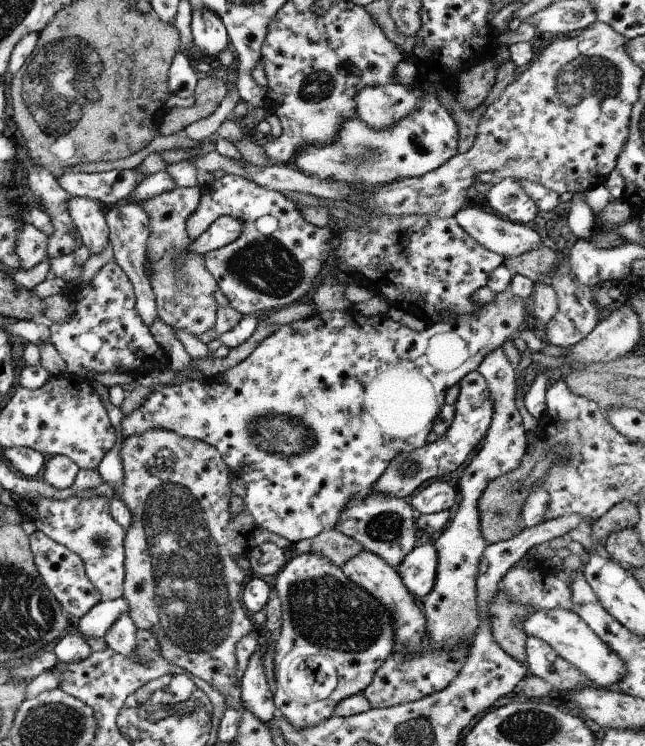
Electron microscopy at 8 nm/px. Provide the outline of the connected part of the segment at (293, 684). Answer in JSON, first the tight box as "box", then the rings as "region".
{"box":[273,551,396,730],"region":[[[310,551],[296,556],[289,557],[284,568],[276,576],[276,594],[281,602],[282,607],[282,626],[280,637],[276,642],[276,655],[274,656],[274,674],[276,681],[276,692],[273,693],[277,712],[286,717],[286,720],[298,730],[310,729],[314,725],[320,725],[325,720],[334,716],[334,709],[340,704],[340,701],[347,699],[349,696],[361,693],[372,682],[374,673],[382,663],[396,650],[395,632],[393,627],[393,618],[391,614],[382,606],[378,599],[368,594],[363,588],[353,583],[344,571],[334,564],[326,555],[318,551]]]}

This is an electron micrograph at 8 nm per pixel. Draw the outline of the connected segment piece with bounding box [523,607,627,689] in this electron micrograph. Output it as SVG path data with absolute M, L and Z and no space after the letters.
M562 607L542 609L531 614L524 622L523 629L528 637L538 637L547 642L566 662L571 662L575 669L587 676L596 687L614 688L626 675L626 662L622 660L574 611Z

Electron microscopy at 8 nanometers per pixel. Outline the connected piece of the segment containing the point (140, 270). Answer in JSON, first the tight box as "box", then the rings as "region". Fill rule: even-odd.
{"box":[105,202,157,326],"region":[[[120,202],[105,210],[105,221],[109,226],[109,244],[113,248],[112,261],[115,262],[126,273],[135,290],[136,308],[141,319],[149,326],[157,318],[155,294],[149,283],[145,272],[147,260],[146,247],[150,234],[149,218],[146,211],[138,202]]]}

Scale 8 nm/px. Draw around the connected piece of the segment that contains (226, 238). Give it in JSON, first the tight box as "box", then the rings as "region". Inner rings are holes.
{"box":[187,215,242,255],"region":[[[230,215],[217,218],[200,236],[194,239],[187,251],[201,255],[234,242],[242,232],[242,223]]]}

